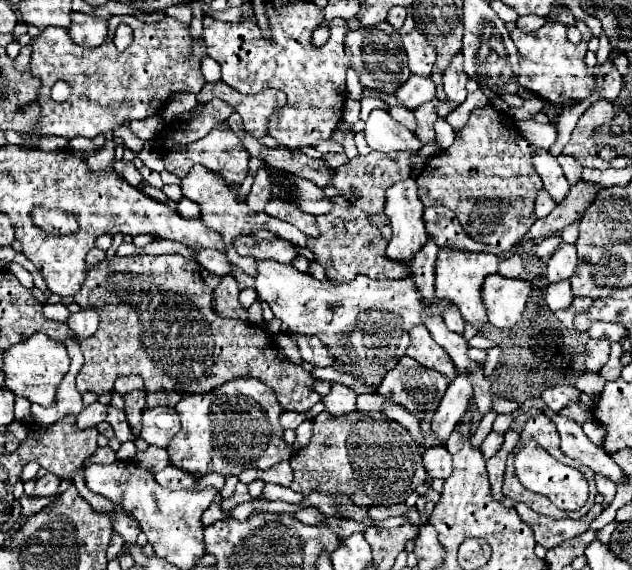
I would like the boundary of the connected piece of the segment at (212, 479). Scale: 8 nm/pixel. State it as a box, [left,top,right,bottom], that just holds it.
[196,473,224,489]

